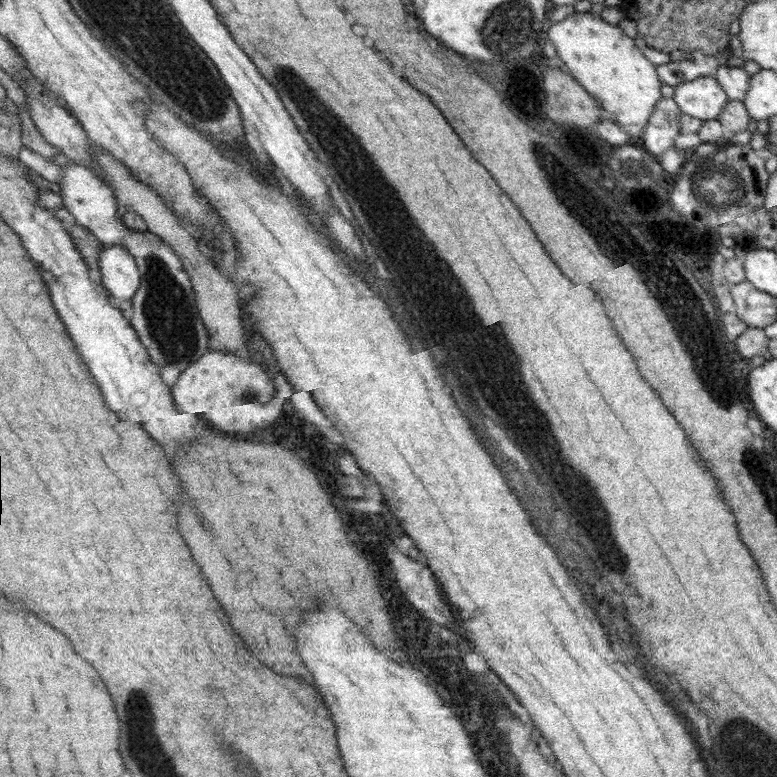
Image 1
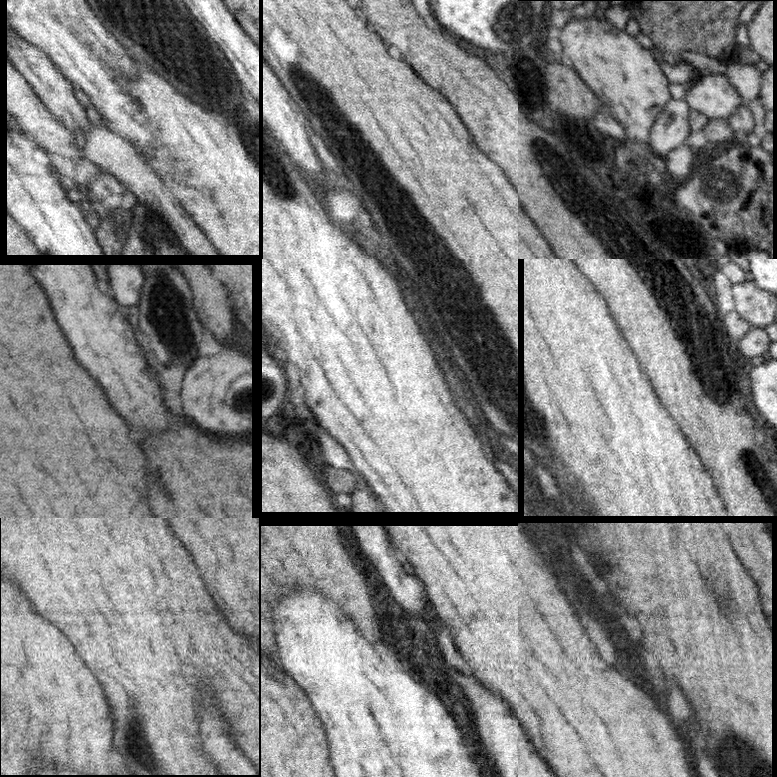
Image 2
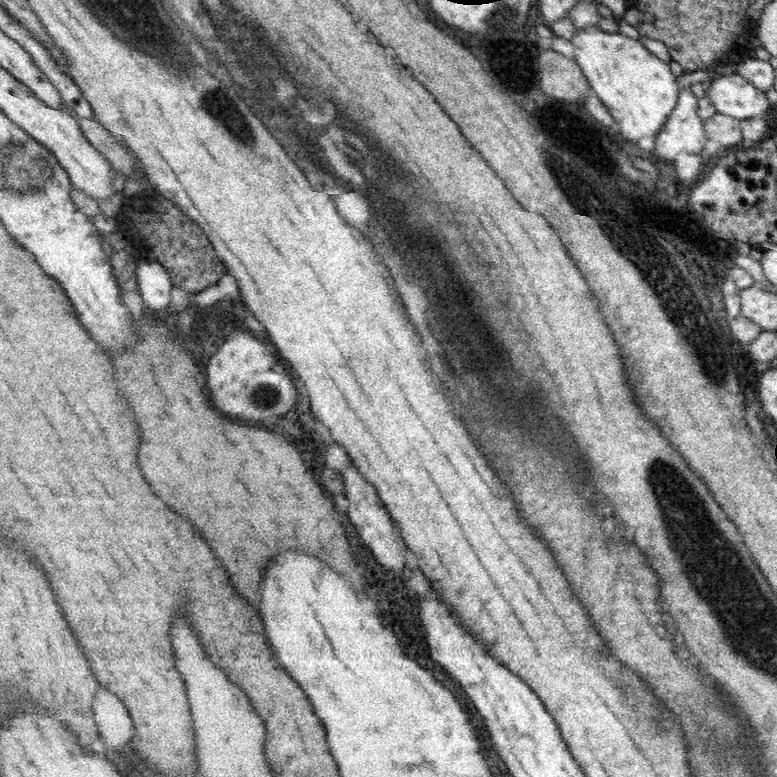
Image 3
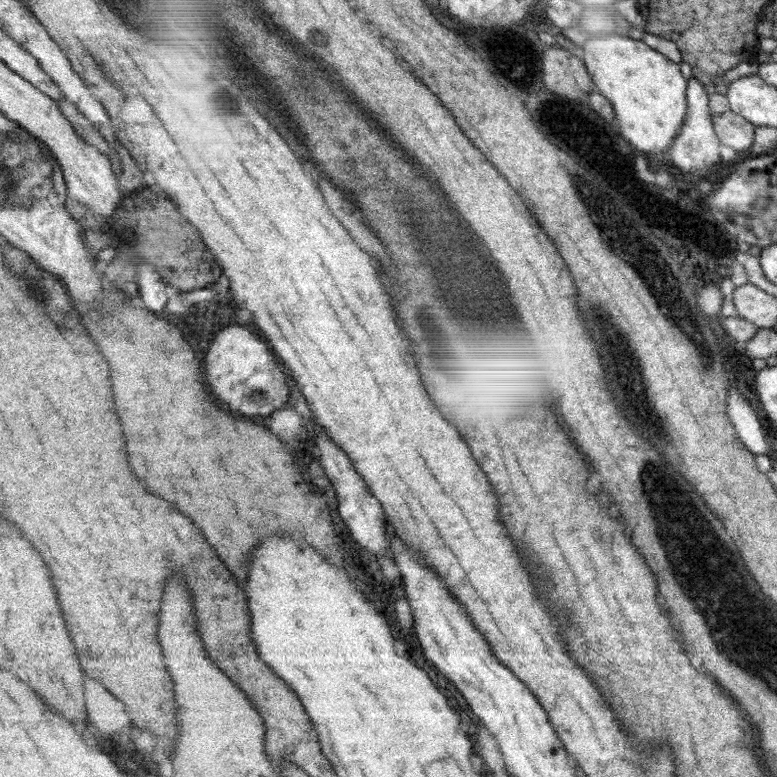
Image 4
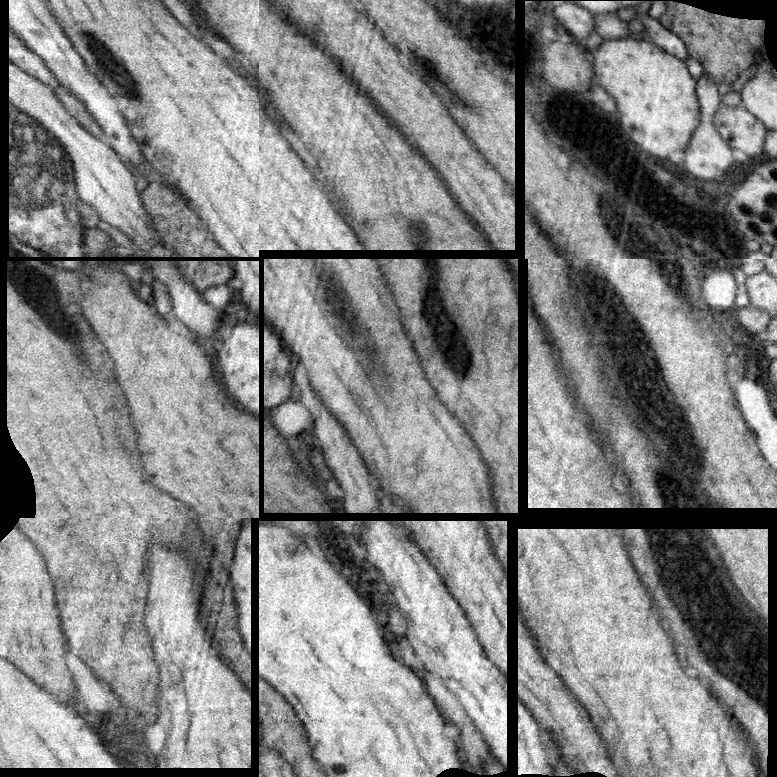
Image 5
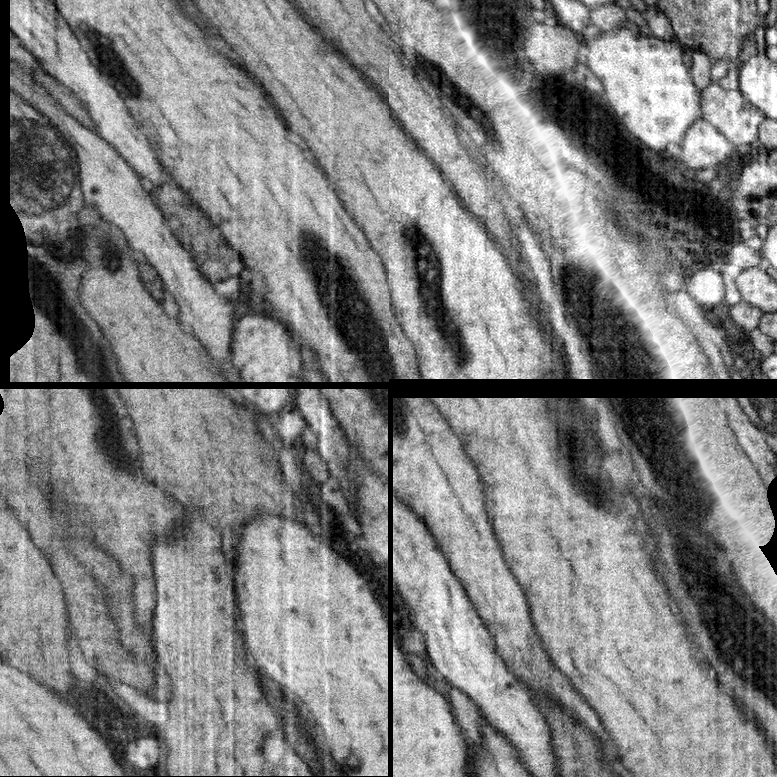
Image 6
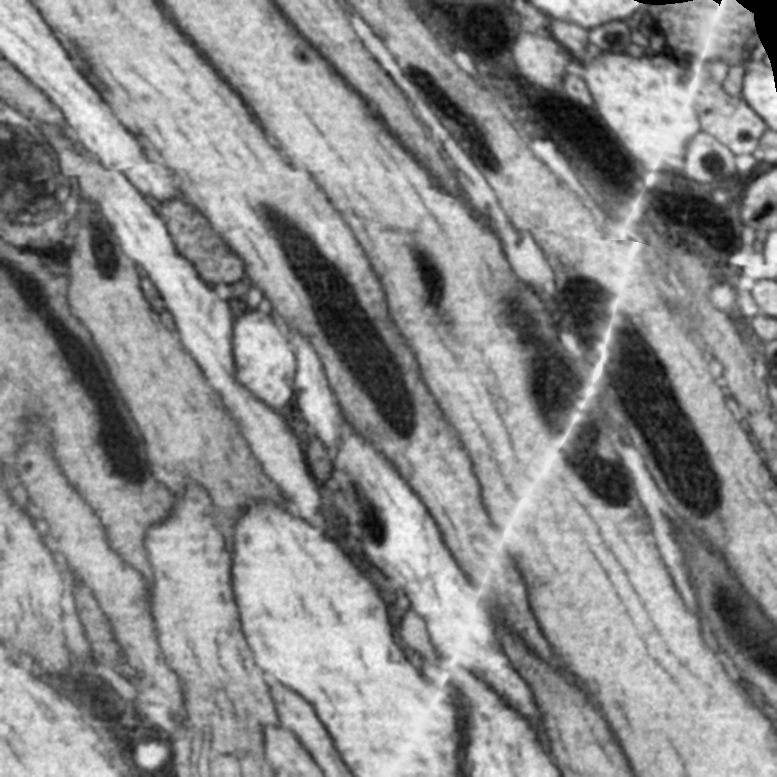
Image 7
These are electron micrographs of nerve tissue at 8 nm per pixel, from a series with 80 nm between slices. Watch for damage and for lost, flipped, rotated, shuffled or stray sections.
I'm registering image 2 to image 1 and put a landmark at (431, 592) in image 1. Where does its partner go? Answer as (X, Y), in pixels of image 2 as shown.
(425, 601)

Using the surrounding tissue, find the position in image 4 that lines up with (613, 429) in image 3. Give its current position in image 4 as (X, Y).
(605, 427)

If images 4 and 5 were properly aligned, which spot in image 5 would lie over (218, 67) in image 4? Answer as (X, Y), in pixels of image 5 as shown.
(227, 64)

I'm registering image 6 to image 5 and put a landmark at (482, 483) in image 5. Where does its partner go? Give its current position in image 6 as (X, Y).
(483, 501)

